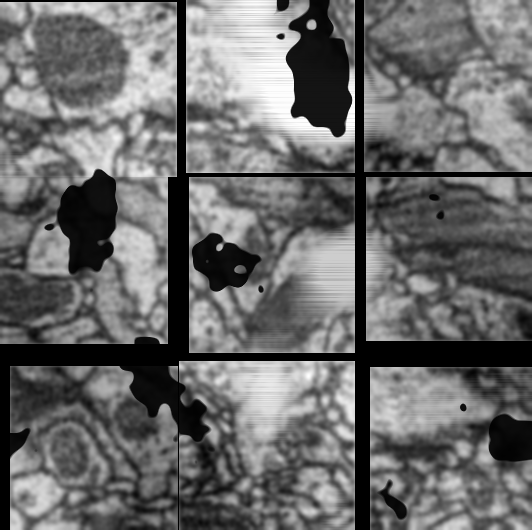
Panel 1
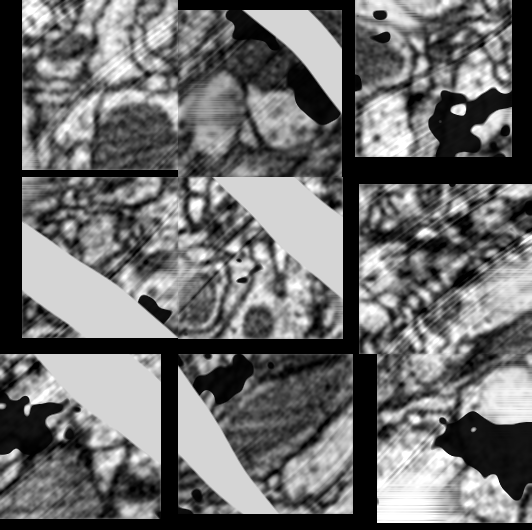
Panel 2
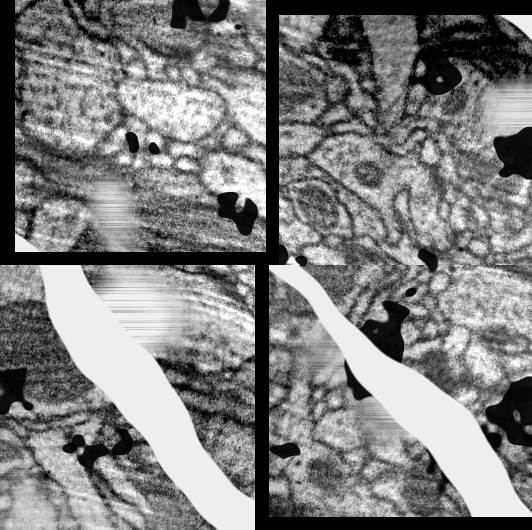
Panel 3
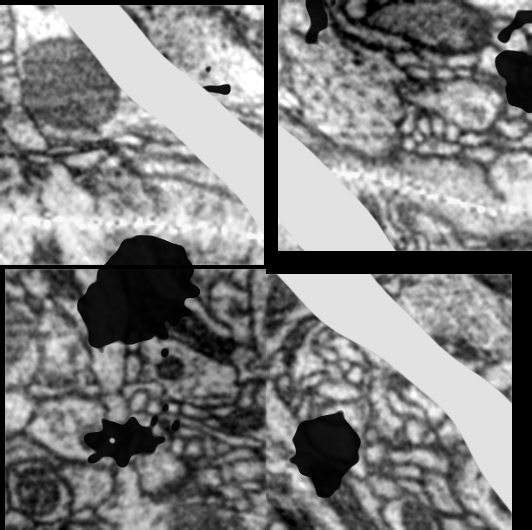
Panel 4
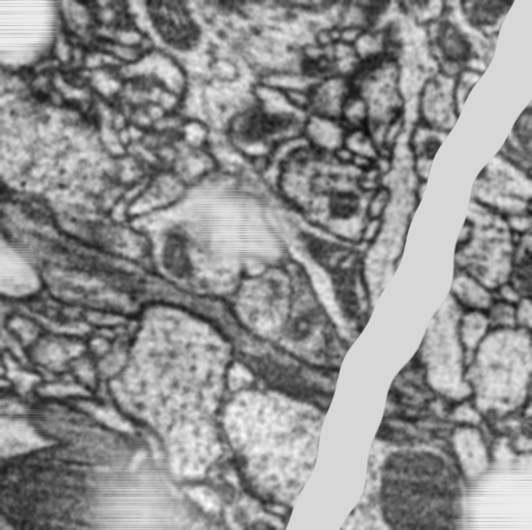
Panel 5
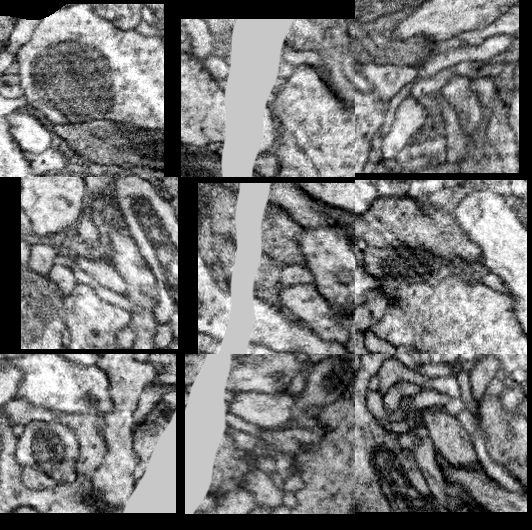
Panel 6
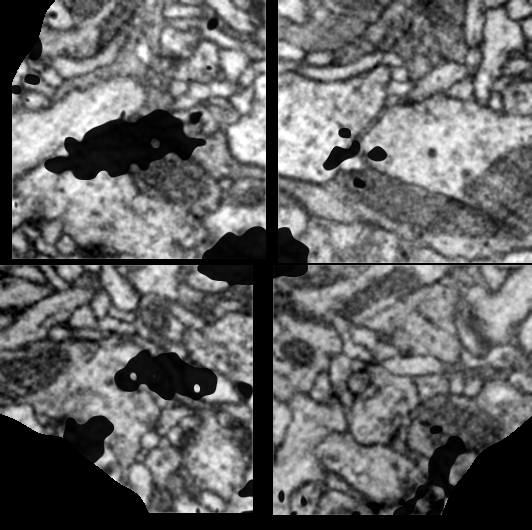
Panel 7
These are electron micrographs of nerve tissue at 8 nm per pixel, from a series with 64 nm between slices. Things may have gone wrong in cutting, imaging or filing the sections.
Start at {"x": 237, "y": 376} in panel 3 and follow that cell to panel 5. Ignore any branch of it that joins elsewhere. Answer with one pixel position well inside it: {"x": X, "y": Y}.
{"x": 238, "y": 375}

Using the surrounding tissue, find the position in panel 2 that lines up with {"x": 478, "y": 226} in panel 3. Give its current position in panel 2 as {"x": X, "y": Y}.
{"x": 72, "y": 240}

